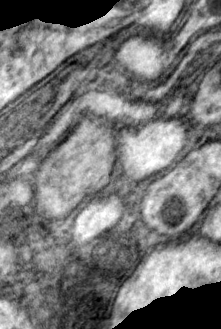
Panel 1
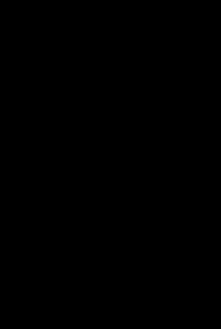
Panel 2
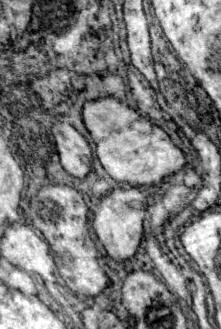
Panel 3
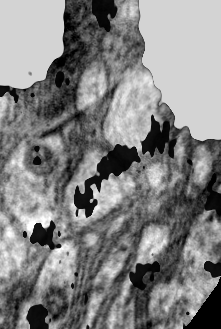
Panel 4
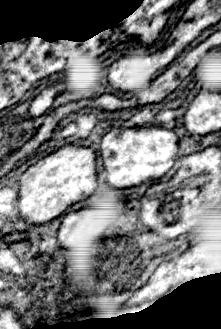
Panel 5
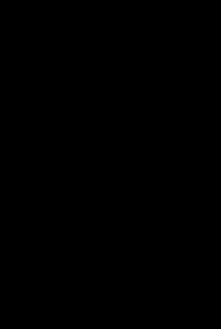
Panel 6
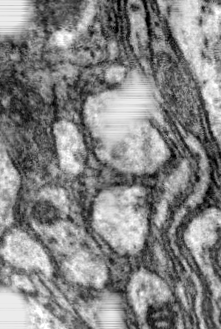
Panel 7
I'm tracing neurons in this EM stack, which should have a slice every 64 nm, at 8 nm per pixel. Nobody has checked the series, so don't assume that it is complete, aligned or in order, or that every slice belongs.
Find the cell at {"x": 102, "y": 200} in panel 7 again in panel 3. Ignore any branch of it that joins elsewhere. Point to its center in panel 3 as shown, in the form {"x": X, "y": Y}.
{"x": 119, "y": 221}

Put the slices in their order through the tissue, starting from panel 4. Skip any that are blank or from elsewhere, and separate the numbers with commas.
4, 5, 1, 7, 3

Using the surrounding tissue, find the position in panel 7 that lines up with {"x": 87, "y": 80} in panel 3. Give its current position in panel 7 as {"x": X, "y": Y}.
{"x": 93, "y": 77}

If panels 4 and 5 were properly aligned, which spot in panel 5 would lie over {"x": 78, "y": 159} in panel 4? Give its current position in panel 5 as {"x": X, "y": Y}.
{"x": 136, "y": 189}

